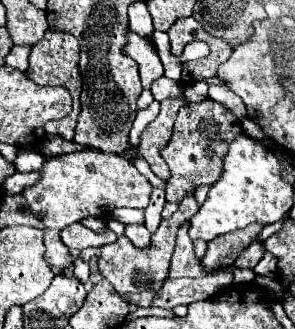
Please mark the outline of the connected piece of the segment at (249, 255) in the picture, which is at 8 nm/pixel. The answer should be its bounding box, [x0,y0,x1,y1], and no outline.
[234,240,265,269]

